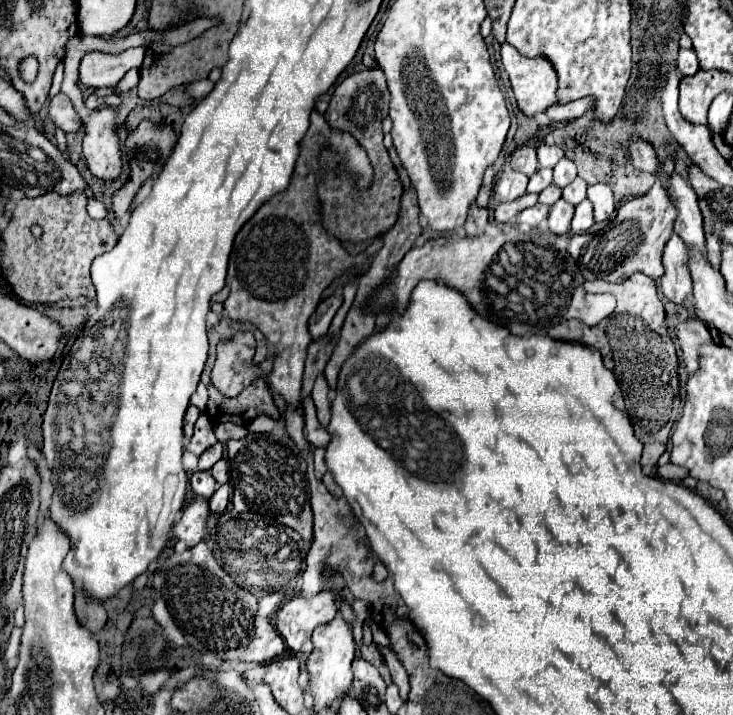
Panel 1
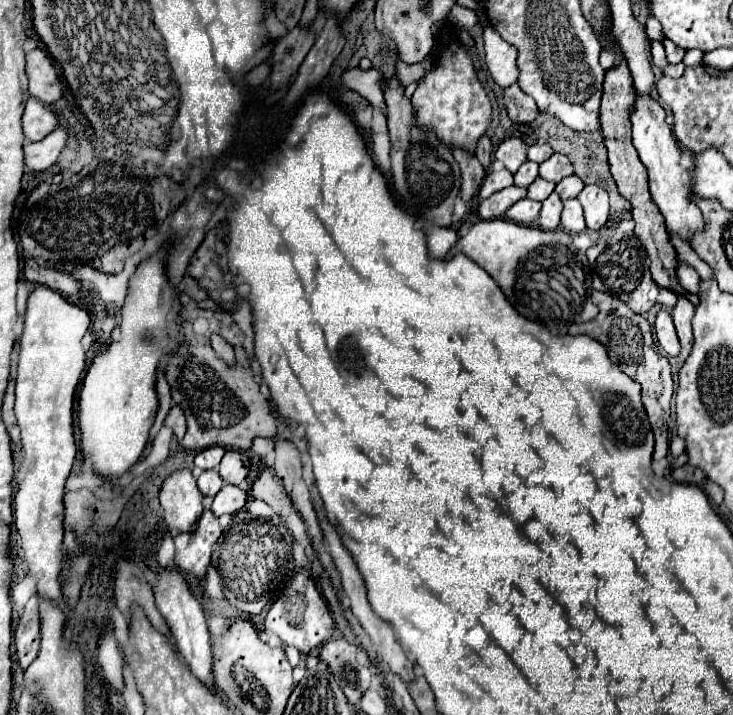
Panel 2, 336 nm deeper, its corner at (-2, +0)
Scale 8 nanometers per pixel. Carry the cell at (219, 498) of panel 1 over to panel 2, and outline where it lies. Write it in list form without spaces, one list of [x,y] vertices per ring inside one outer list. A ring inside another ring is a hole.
[[[226,484],[226,486],[222,486],[220,494],[214,496],[214,502],[212,502],[210,510],[216,516],[236,514],[244,504],[246,504],[246,492],[238,486],[234,486],[234,484]]]

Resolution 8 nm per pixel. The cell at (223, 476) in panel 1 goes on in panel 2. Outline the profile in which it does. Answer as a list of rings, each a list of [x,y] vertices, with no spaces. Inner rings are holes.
[[[228,450],[218,468],[220,468],[220,476],[224,482],[240,484],[248,476],[248,466],[250,466],[250,462],[244,454]]]

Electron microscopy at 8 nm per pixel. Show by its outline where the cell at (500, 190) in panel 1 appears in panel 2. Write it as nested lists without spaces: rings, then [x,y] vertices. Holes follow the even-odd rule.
[[[502,168],[502,170],[488,170],[488,174],[484,178],[484,184],[480,186],[480,194],[478,196],[480,198],[488,198],[494,192],[500,192],[500,190],[512,186],[512,184],[514,184],[514,176],[512,176],[510,170],[506,170],[506,168]]]

